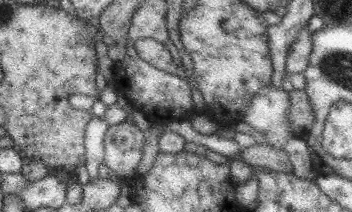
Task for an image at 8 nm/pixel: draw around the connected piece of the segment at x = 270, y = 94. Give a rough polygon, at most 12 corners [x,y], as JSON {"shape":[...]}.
{"shape":[[270,84],[251,96],[242,123],[262,143],[283,149],[289,89]]}

